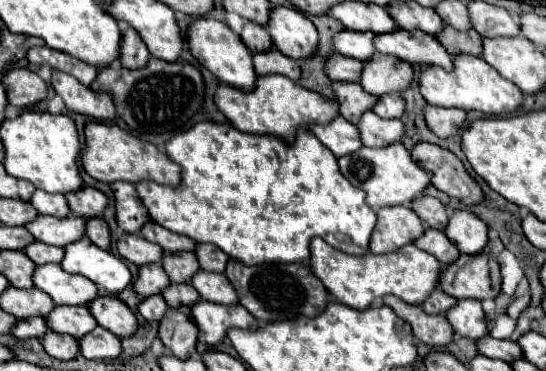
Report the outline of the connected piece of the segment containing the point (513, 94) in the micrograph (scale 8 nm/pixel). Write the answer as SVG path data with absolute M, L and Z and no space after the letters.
M455 56L455 70L445 72L439 66L429 66L421 72L421 94L433 106L461 108L465 112L477 110L487 116L507 116L523 106L525 94L513 82L505 80L495 72L483 58L475 56Z

